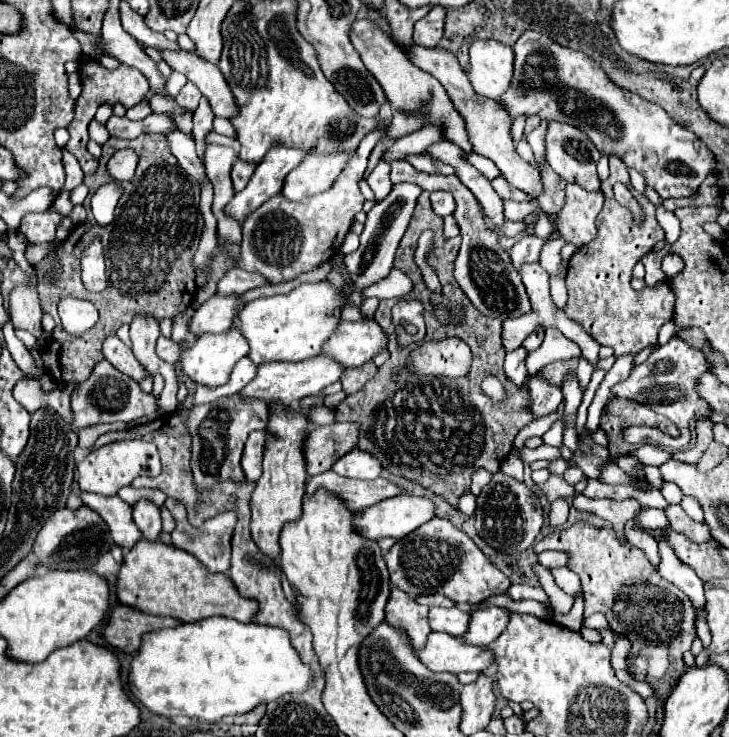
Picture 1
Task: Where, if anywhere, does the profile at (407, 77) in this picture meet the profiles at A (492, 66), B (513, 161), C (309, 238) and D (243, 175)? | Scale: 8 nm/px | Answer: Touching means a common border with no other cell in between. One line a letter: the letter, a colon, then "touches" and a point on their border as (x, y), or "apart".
A: apart
B: touches (446, 93)
C: touches (390, 103)
D: apart

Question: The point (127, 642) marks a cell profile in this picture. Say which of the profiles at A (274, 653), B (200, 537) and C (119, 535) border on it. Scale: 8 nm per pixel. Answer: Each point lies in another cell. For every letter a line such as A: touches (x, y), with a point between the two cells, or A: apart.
A: touches (153, 631)
B: apart
C: apart

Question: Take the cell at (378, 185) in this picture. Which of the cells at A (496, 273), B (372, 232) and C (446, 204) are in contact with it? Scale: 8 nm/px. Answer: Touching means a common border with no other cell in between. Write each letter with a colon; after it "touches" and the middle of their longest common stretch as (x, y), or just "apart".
A: touches (390, 175)
B: touches (387, 195)
C: apart

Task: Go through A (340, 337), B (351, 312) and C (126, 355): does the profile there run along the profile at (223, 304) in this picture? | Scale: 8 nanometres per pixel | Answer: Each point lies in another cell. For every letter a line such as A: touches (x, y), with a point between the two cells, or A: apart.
A: apart
B: apart
C: apart

